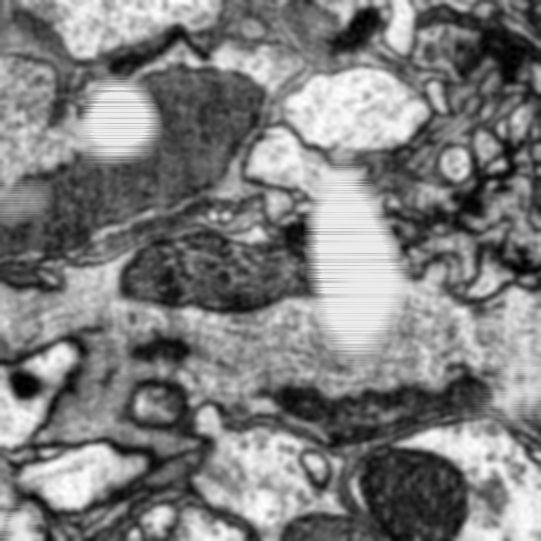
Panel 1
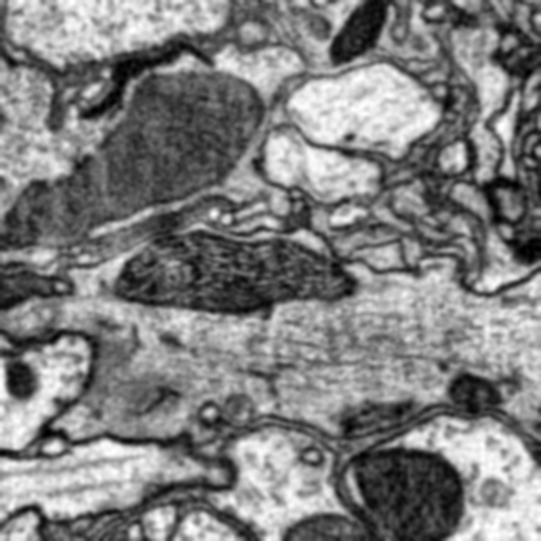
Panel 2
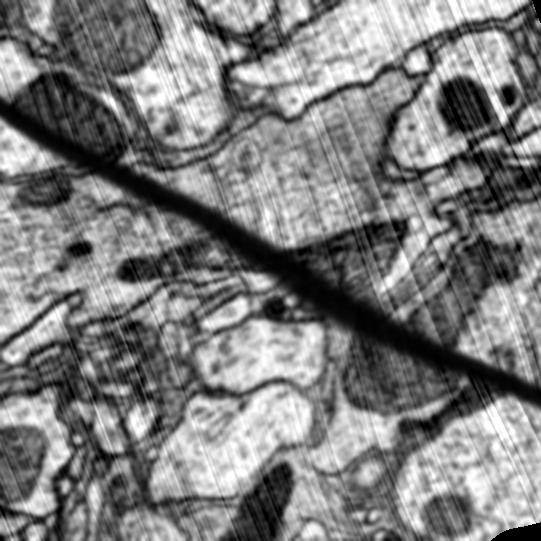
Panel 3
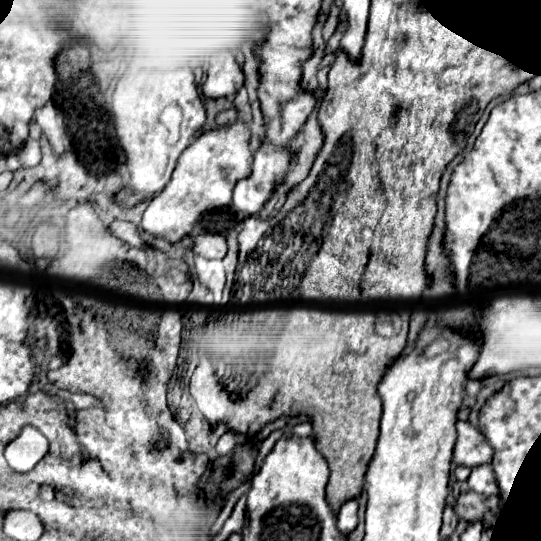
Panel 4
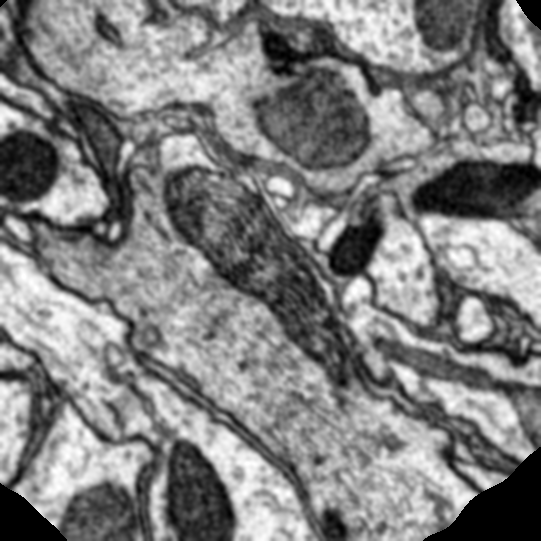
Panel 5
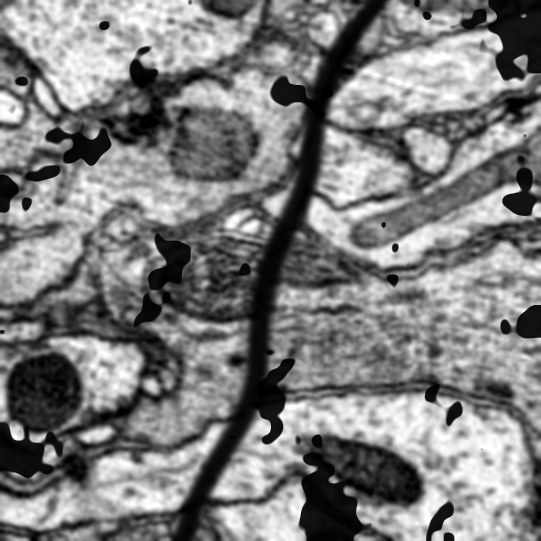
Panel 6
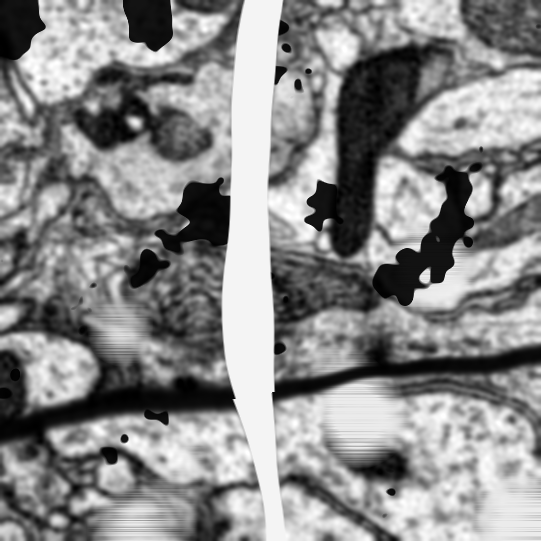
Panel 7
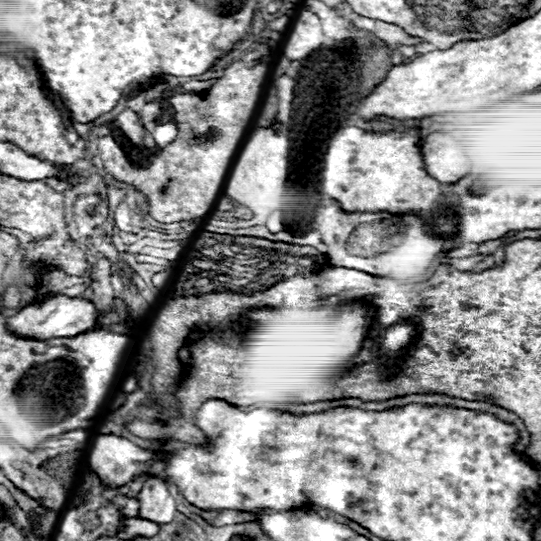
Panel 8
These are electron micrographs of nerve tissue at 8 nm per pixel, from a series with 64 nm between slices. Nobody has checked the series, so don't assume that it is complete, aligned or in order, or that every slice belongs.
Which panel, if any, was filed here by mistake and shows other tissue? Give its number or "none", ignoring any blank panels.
none

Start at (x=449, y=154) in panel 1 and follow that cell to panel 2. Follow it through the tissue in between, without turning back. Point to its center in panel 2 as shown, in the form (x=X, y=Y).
(x=455, y=159)

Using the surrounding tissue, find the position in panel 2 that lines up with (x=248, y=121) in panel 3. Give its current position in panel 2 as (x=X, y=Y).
(x=230, y=436)

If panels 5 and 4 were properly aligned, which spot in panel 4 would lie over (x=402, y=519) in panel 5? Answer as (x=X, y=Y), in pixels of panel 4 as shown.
(x=431, y=48)

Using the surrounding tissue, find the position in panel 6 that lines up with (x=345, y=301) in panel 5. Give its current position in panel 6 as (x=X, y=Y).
(x=316, y=225)

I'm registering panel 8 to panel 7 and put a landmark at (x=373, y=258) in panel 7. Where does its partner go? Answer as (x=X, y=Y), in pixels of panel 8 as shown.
(x=328, y=230)

